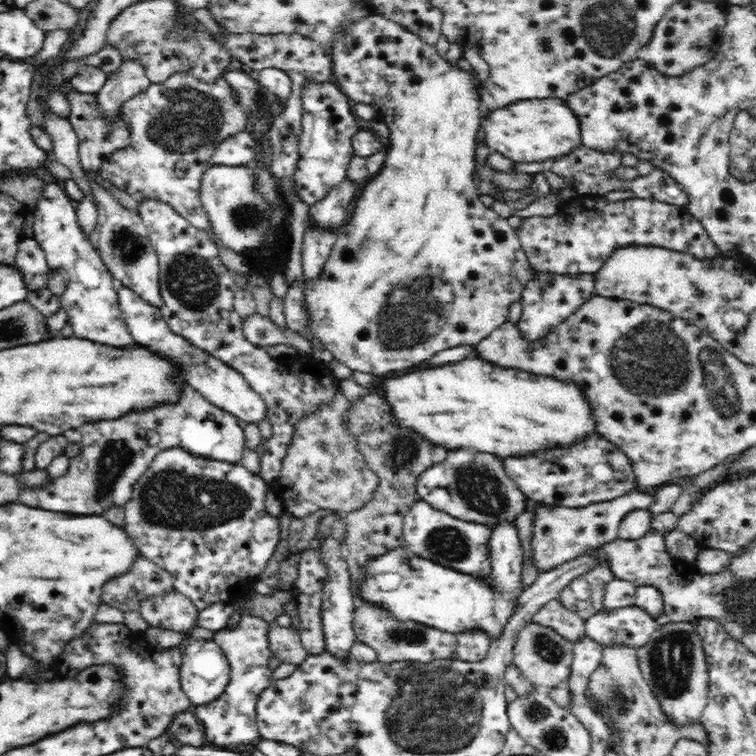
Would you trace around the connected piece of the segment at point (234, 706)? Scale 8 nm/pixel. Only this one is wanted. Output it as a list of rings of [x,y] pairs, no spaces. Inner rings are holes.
[[[244,613],[236,624],[231,620],[224,628],[215,631],[211,638],[222,649],[229,662],[230,678],[225,691],[216,700],[196,706],[194,714],[202,725],[209,744],[216,748],[231,748],[233,745],[252,744],[254,740],[258,740],[256,695],[272,680],[268,666],[272,654],[268,650],[266,625],[267,622],[261,618]]]

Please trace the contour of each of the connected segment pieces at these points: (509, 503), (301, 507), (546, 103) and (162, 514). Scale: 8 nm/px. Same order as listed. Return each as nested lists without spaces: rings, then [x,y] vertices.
[[[468,450],[448,452],[447,457],[440,464],[434,464],[420,476],[416,486],[422,500],[429,502],[436,510],[444,511],[459,519],[484,523],[490,528],[497,519],[516,519],[518,514],[524,511],[525,503],[528,501],[516,488],[514,481],[504,474],[502,463],[494,454],[472,454]]]
[[[336,391],[335,395],[320,401],[313,409],[306,411],[296,420],[291,444],[286,447],[278,476],[273,481],[288,516],[302,518],[322,508],[336,509],[345,513],[360,508],[371,497],[377,483],[377,476],[363,463],[362,457],[353,447],[354,441],[348,437],[342,425],[341,412],[347,407],[347,402],[342,392]]]
[[[539,98],[516,101],[506,106],[497,106],[492,110],[488,109],[488,116],[481,120],[482,134],[484,134],[484,145],[491,151],[500,153],[504,158],[514,163],[526,164],[526,162],[547,162],[556,158],[556,154],[570,152],[580,145],[578,123],[574,113],[563,105],[561,98]]]
[[[182,447],[163,450],[154,457],[152,464],[132,486],[131,497],[122,506],[124,513],[123,527],[135,539],[136,545],[140,547],[143,556],[174,578],[175,590],[187,596],[198,610],[202,610],[212,603],[227,603],[234,598],[244,597],[247,586],[263,574],[268,562],[272,560],[272,556],[276,556],[276,548],[279,548],[278,542],[282,538],[282,529],[280,529],[278,516],[268,510],[268,490],[271,487],[272,484],[266,482],[266,479],[262,478],[259,473],[249,471],[248,467],[242,466],[239,462],[224,462],[215,458],[206,458],[192,454]]]

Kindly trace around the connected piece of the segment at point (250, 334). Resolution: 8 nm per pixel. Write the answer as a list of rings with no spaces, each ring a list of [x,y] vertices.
[[[255,314],[243,324],[243,334],[248,342],[260,348],[270,348],[274,344],[288,344],[303,355],[306,354],[306,358],[310,355],[310,344],[300,339],[298,334],[294,334],[290,329],[280,330],[280,327],[270,319],[260,317],[260,314]]]

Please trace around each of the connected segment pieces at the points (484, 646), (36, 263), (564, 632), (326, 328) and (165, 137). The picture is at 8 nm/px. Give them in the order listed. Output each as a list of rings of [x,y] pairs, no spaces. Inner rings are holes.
[[[478,627],[459,632],[456,634],[455,658],[466,662],[480,662],[488,654],[493,639],[492,634]]]
[[[33,236],[24,238],[20,242],[15,266],[26,274],[28,288],[31,291],[47,284],[48,276],[53,268],[47,264],[44,249]]]
[[[552,599],[534,616],[534,621],[552,627],[568,640],[578,640],[585,635],[584,619],[566,608],[560,599]]]
[[[376,11],[340,23],[333,31],[328,53],[331,58],[331,70],[337,78],[341,92],[347,95],[351,103],[371,105],[378,118],[388,127],[389,133],[387,138],[384,138],[388,145],[384,162],[380,170],[360,186],[358,195],[352,202],[349,218],[337,232],[337,239],[324,266],[322,278],[314,284],[306,282],[309,306],[315,318],[313,330],[326,345],[326,349],[330,350],[333,359],[346,368],[372,373],[375,376],[397,374],[406,371],[406,368],[412,370],[414,364],[430,361],[434,354],[441,350],[458,345],[477,345],[479,341],[491,336],[494,330],[509,322],[510,305],[523,301],[524,292],[538,271],[528,260],[518,233],[511,227],[508,219],[500,217],[491,207],[486,207],[480,201],[481,192],[478,190],[475,173],[478,148],[476,136],[482,118],[480,106],[484,106],[484,102],[480,94],[482,82],[476,71],[472,67],[459,68],[455,61],[451,61],[446,55],[442,56],[434,43],[413,31],[411,27],[386,18]]]
[[[176,69],[163,81],[149,82],[146,90],[136,94],[123,105],[121,110],[119,120],[128,125],[131,134],[130,144],[111,154],[110,158],[99,168],[98,176],[124,190],[138,204],[152,199],[165,202],[180,211],[180,214],[188,218],[193,225],[210,231],[199,197],[201,174],[213,165],[212,155],[222,142],[235,137],[240,132],[246,132],[248,116],[246,118],[244,106],[237,101],[235,96],[222,74],[208,79],[200,77],[195,71]]]

